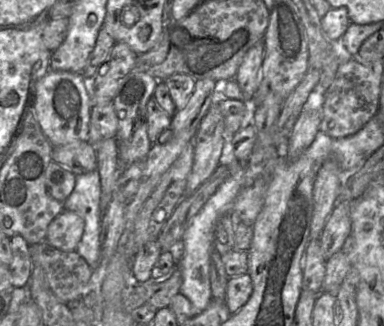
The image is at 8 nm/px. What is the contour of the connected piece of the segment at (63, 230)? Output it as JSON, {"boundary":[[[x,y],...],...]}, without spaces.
{"boundary":[[[63,211],[49,225],[46,241],[62,251],[76,251],[85,221],[75,212]]]}

